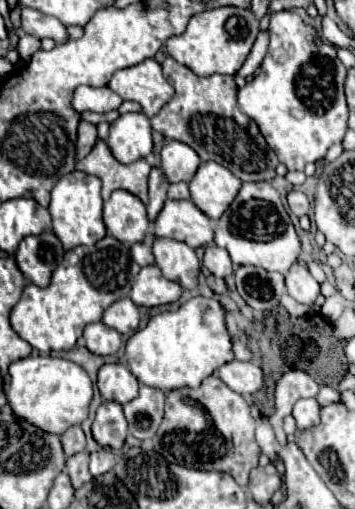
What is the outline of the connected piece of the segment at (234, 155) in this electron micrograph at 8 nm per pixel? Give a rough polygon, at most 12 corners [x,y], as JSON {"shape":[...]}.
{"shape":[[171,56],[175,96],[153,130],[243,182],[279,160],[237,110],[233,76],[201,78]]}

